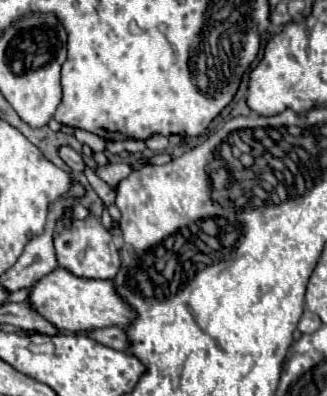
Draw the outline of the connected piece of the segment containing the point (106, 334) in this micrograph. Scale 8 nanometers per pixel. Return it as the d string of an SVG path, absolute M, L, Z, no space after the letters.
M103 327L99 331L89 331L87 337L95 339L101 345L117 349L117 351L127 351L127 347L129 347L127 335L125 335L125 331L121 327Z

